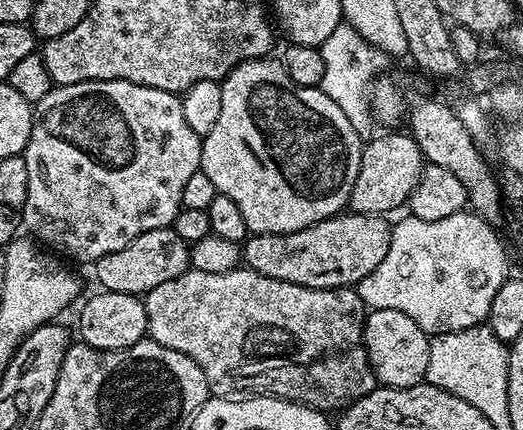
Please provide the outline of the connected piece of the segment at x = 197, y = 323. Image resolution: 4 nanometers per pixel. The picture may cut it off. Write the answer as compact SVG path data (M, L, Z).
M240 265L229 273L201 273L188 269L181 277L173 277L173 281L164 281L157 289L147 292L143 299L147 314L147 335L153 341L165 345L165 349L177 349L177 353L185 353L185 357L193 357L197 365L201 365L201 373L205 373L208 392L215 397L235 397L240 393L253 395L276 395L278 399L290 399L292 403L303 403L324 413L338 412L353 401L365 397L365 393L374 391L377 384L375 375L367 360L367 350L363 344L363 320L365 308L358 290L350 287L337 289L313 289L305 285L297 285L293 281L281 281L277 277L265 277L256 271L248 271Z

